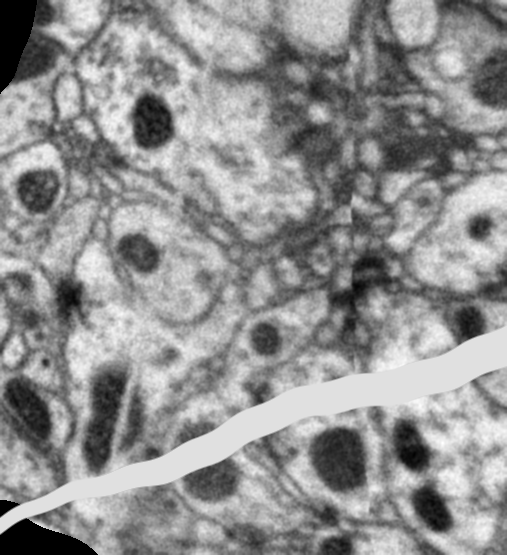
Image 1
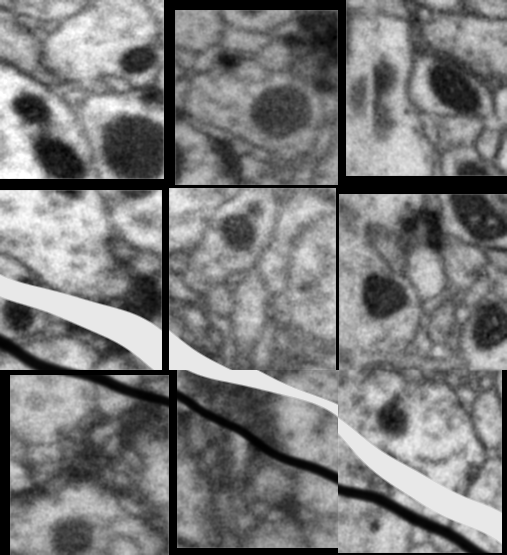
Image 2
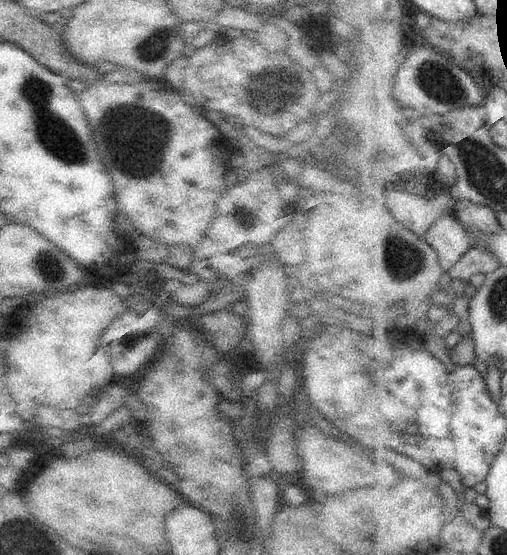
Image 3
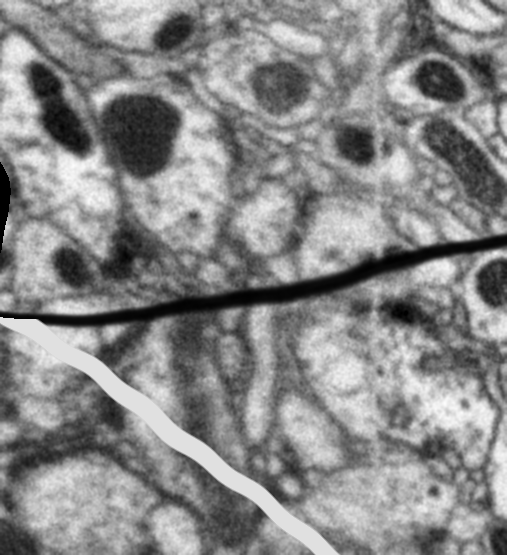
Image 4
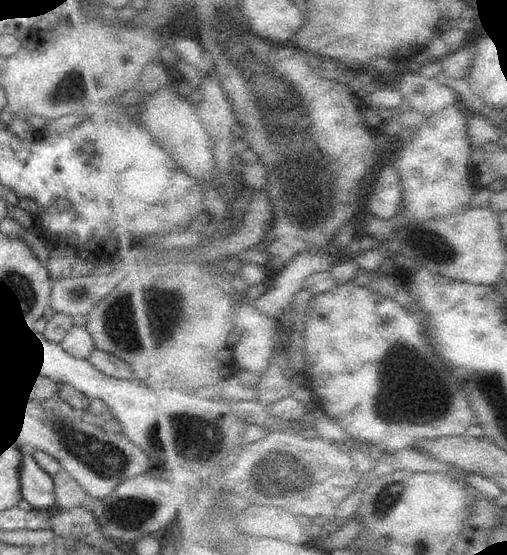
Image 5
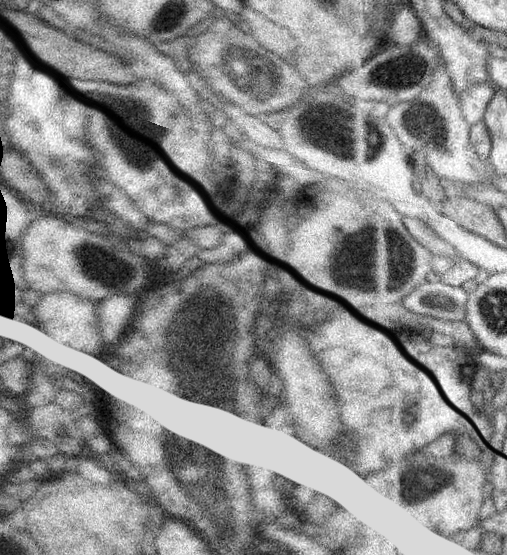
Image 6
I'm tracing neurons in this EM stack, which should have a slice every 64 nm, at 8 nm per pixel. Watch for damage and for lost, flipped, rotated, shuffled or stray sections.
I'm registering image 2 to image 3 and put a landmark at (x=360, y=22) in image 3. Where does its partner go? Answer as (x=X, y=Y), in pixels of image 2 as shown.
(x=366, y=23)

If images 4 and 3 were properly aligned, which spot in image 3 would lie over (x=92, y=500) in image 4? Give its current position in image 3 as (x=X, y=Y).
(x=107, y=500)

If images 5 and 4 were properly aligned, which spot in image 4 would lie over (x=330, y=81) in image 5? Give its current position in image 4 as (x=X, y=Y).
(x=130, y=446)

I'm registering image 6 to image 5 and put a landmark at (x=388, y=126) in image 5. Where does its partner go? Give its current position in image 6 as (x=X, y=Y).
(x=101, y=404)

